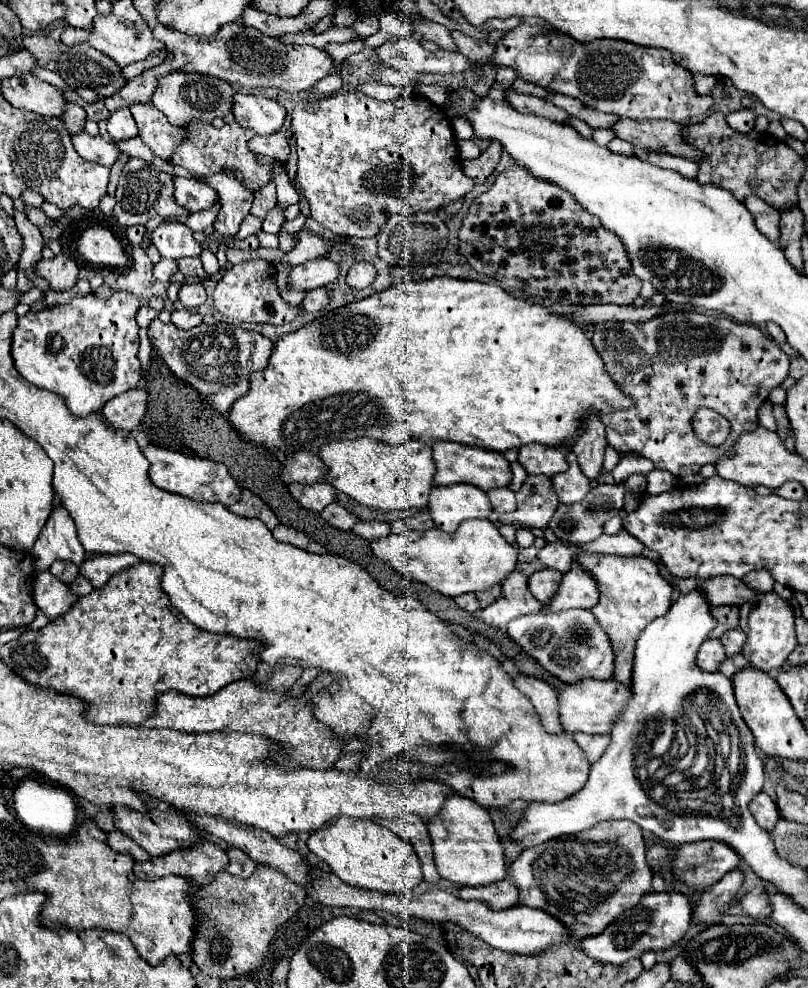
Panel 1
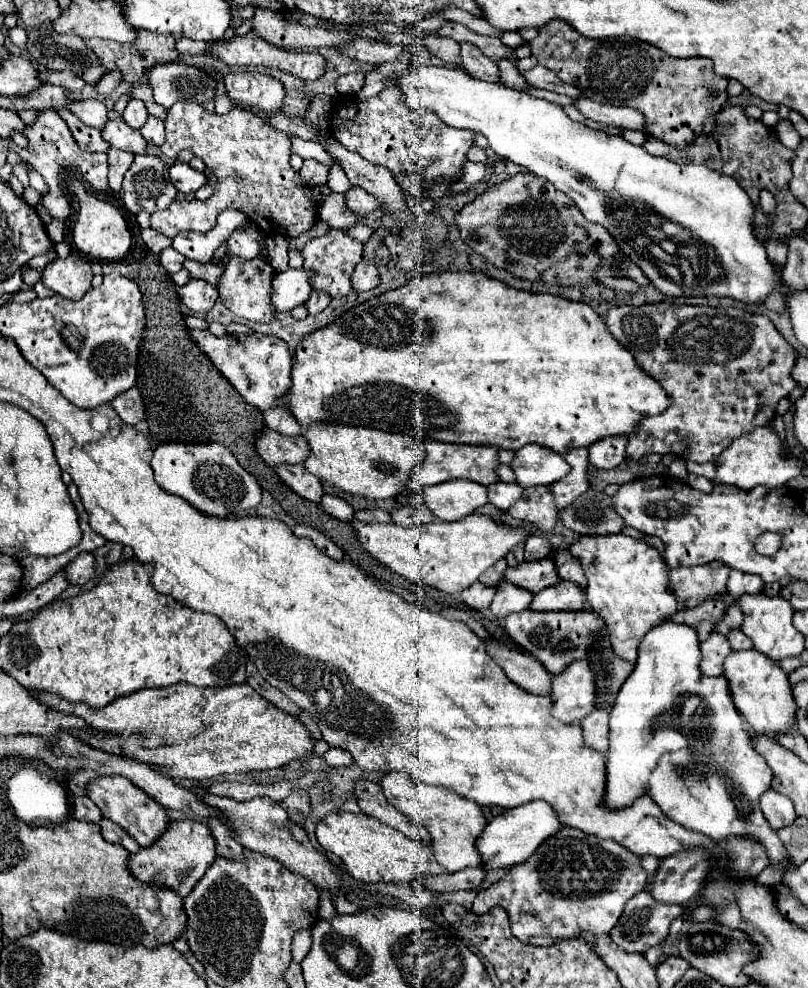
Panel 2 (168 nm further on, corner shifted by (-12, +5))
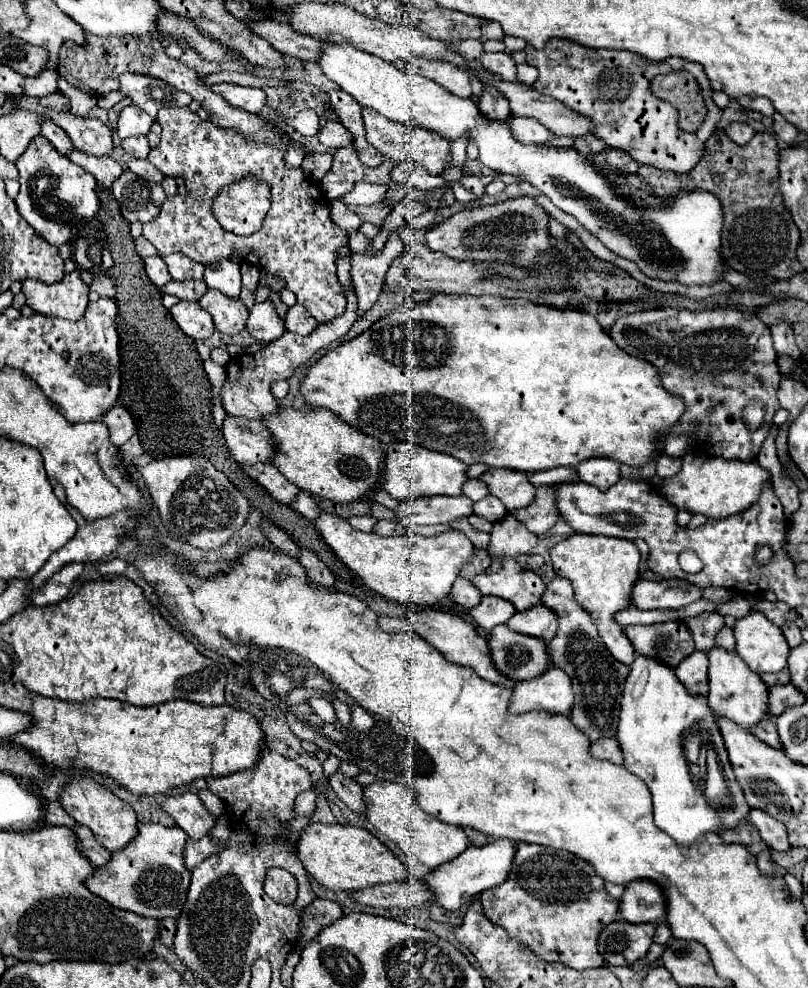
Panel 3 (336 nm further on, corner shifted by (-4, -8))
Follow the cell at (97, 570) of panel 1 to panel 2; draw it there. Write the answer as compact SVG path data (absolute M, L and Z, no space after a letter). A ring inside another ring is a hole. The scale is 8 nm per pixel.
M80 553L72 563L64 569L66 581L70 585L84 585L94 579L94 555L92 553Z

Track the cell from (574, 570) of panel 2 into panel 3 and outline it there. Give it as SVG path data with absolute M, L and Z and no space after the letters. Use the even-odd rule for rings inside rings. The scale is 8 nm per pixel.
M552 578L546 584L542 604L558 614L558 634L550 640L548 652L552 656L554 666L562 668L570 678L576 694L576 702L570 714L572 724L582 730L592 742L602 736L614 736L618 724L618 708L620 696L624 688L624 680L628 676L628 666L614 660L602 640L598 640L598 632L594 632L594 622L590 614L578 606L574 600L574 588L566 578Z

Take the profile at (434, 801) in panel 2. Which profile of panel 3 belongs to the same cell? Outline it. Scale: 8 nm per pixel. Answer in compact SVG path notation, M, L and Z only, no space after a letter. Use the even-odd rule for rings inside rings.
M374 782L364 788L364 802L368 806L366 818L392 842L396 842L406 856L418 858L430 870L454 860L468 848L468 836L460 826L446 824L430 814L426 814L418 804L414 804L414 796L410 796L410 788L396 782Z

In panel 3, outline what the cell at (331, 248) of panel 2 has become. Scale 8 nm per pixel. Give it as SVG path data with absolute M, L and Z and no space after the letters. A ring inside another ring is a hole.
M162 108L156 120L162 126L162 140L152 148L148 160L164 174L182 176L190 190L188 196L164 200L158 218L144 224L142 236L158 248L160 256L182 252L196 262L212 264L230 258L230 254L238 254L242 260L284 278L286 288L296 294L298 304L318 322L340 316L346 308L346 296L342 296L342 286L336 278L336 258L338 248L348 246L348 234L330 220L330 202L320 186L306 178L300 168L288 168L282 152L270 146L246 144L242 136L214 128L188 108ZM248 176L256 176L270 186L272 206L258 232L236 236L216 222L212 202L220 190Z

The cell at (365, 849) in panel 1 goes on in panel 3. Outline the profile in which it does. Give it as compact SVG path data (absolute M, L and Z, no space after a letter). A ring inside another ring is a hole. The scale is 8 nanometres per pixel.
M310 824L298 842L298 858L306 872L330 890L364 890L374 884L406 882L408 868L376 836L364 828L342 824Z

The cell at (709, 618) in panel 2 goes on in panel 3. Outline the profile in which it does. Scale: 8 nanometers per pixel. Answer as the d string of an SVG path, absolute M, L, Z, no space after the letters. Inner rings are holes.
M682 620L652 626L630 626L626 628L626 636L630 636L636 652L650 658L660 656L660 660L672 668L694 652L692 634Z

